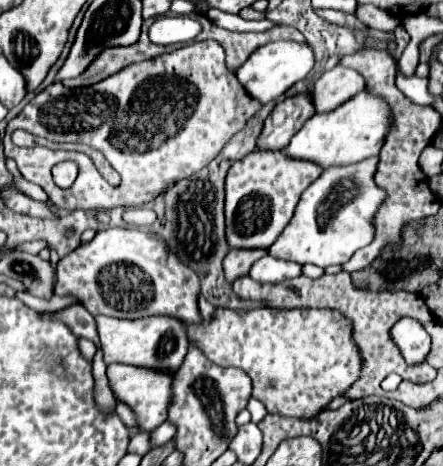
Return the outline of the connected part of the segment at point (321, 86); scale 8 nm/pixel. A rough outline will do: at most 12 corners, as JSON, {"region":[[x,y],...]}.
{"region":[[336,66],[314,84],[316,112],[328,112],[366,88]]}

